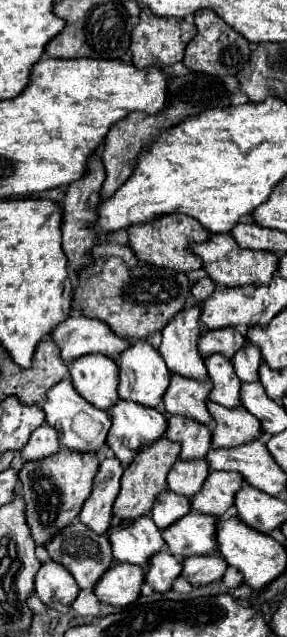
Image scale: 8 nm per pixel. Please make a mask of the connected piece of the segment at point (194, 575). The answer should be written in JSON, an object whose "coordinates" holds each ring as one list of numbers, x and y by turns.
{"coordinates":[[208,554,208,556,192,556,182,560,182,576,192,584,192,586,204,586,222,580,226,574,228,564,224,562,222,556,218,554]]}

